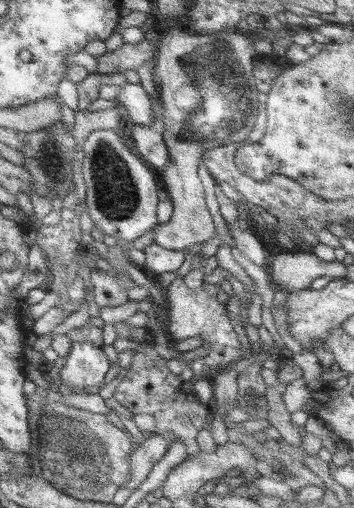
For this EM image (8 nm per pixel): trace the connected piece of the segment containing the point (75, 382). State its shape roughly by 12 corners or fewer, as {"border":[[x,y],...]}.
{"border":[[73,342],[60,380],[67,388],[103,385],[110,365],[100,347]]}

